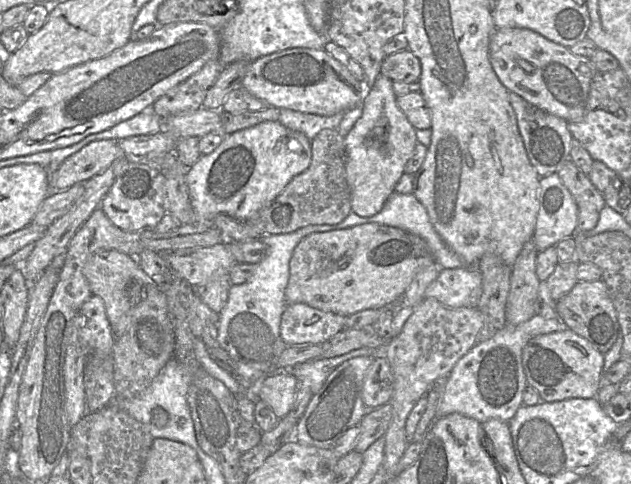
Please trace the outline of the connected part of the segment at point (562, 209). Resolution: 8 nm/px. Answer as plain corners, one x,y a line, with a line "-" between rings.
557,172
540,177
539,210
532,239
538,251
577,233
579,206

